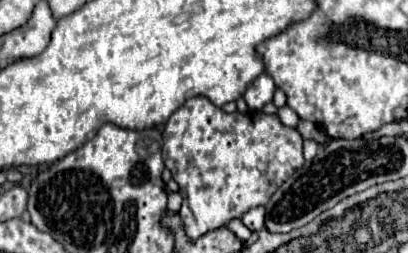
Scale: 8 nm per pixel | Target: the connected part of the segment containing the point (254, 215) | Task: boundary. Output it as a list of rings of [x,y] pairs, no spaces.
[[[255,206],[251,208],[247,214],[243,214],[243,224],[247,228],[251,228],[253,232],[259,232],[263,228],[263,220],[265,220],[265,208],[263,206]]]

